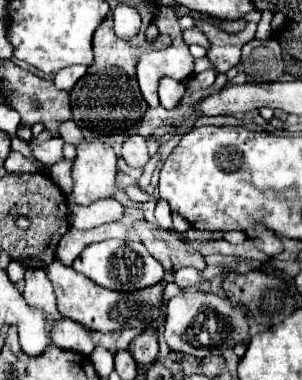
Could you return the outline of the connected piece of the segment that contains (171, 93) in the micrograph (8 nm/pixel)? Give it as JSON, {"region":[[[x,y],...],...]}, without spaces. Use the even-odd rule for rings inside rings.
{"region":[[[160,78],[160,84],[158,84],[158,96],[160,96],[160,104],[166,108],[166,110],[172,110],[178,106],[182,94],[184,94],[184,84],[178,82],[178,80],[172,80],[172,78]]]}

